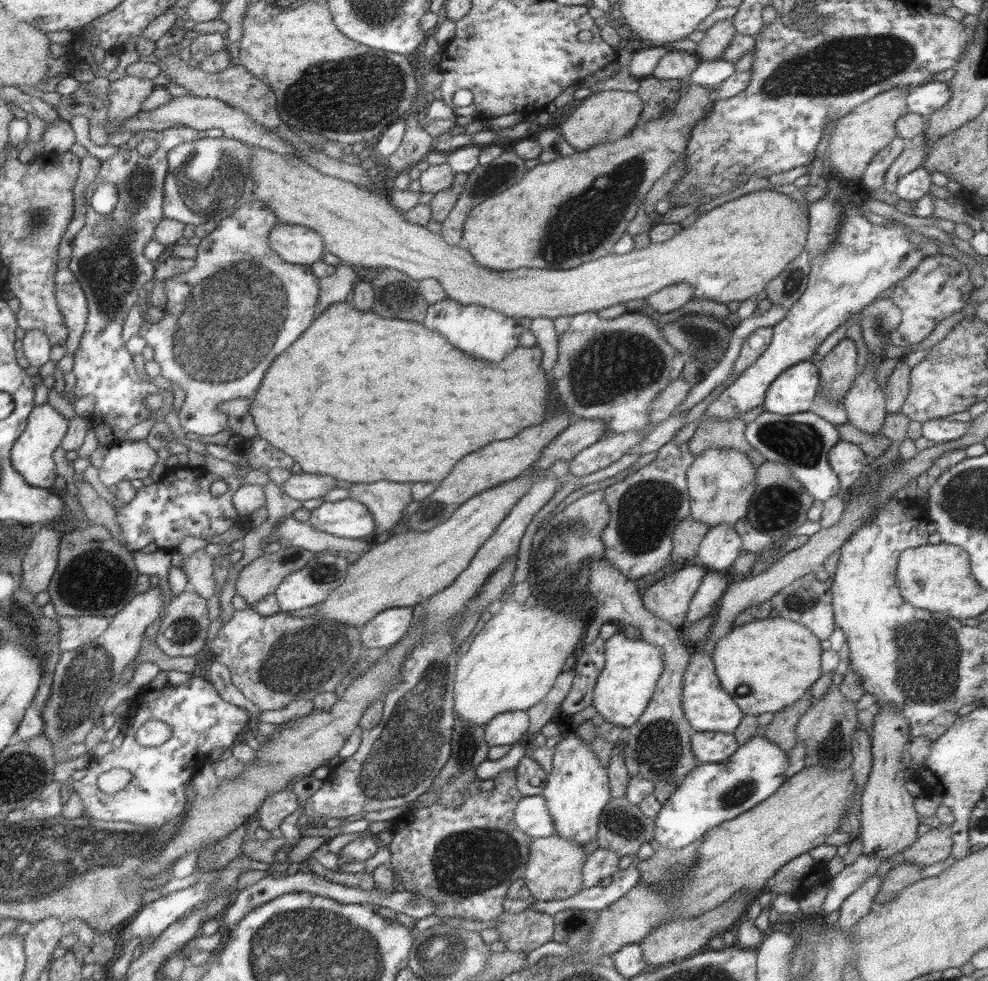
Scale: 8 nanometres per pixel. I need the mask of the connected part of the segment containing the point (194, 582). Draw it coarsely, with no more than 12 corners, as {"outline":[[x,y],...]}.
{"outline":[[198,549],[184,555],[184,573],[207,600],[215,592],[213,556]]}

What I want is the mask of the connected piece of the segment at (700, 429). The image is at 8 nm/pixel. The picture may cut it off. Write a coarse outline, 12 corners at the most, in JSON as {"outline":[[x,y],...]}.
{"outline":[[738,418],[699,421],[688,440],[691,454],[708,448],[744,452],[757,468],[763,455],[744,437]]}

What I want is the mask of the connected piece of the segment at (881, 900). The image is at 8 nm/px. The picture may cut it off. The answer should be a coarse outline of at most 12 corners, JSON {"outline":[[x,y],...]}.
{"outline":[[904,862],[887,870],[874,905],[896,898],[924,877],[922,867]]}

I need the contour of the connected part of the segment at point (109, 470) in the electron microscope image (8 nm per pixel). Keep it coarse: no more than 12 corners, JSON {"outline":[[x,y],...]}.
{"outline":[[143,439],[107,448],[97,478],[108,489],[143,480],[159,460]]}

